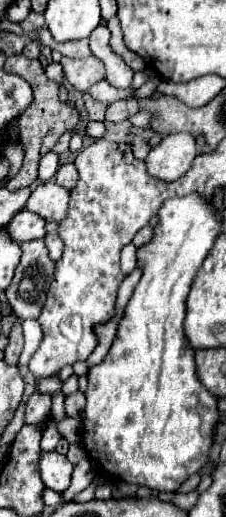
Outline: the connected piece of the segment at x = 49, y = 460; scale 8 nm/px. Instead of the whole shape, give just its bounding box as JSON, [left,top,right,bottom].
[40,451,74,493]

